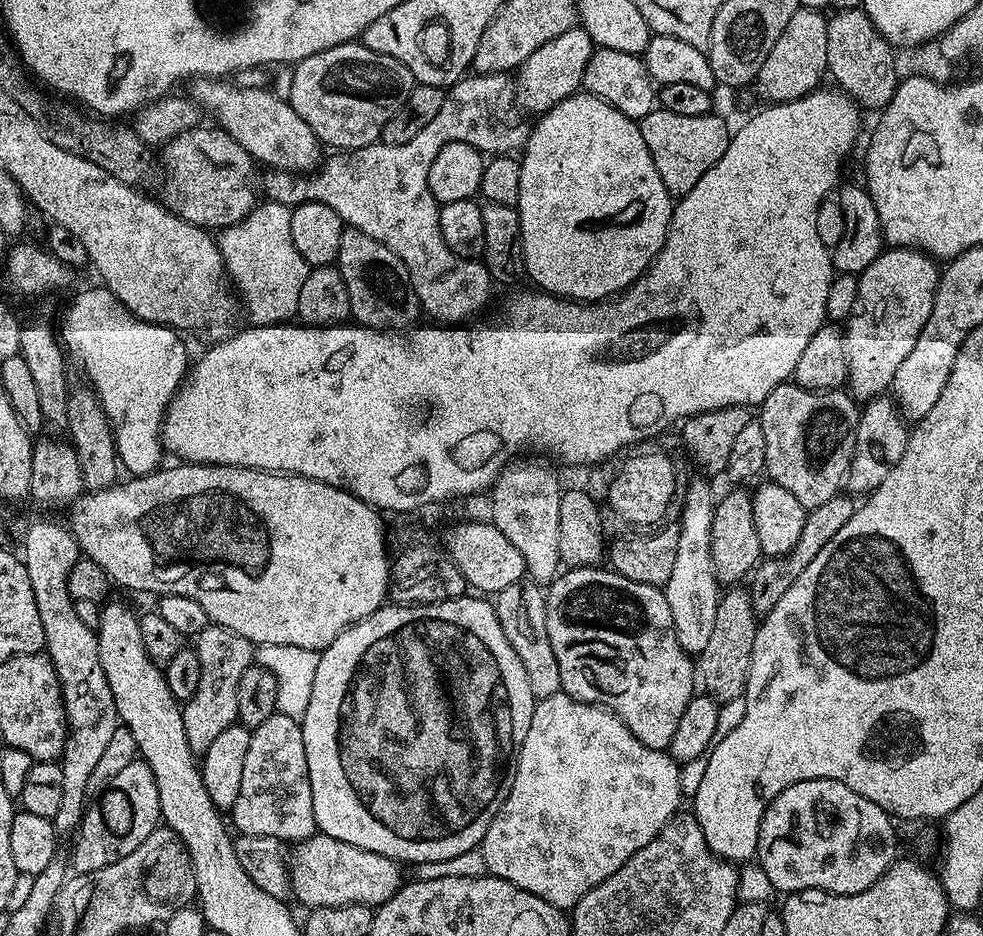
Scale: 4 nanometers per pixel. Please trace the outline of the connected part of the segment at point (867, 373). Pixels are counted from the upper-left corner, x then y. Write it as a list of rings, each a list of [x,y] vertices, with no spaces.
[[[895,246],[885,247],[866,270],[858,273],[856,306],[842,328],[848,359],[846,388],[857,401],[867,402],[891,389],[898,366],[914,350],[914,342],[918,342],[918,334],[934,310],[940,273],[937,261],[927,252]]]

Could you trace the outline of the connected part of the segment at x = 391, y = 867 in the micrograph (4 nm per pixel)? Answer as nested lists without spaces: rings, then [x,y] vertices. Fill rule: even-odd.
[[[313,834],[308,839],[299,841],[293,848],[296,849],[291,849],[290,852],[292,896],[298,903],[305,904],[305,909],[308,910],[347,904],[379,906],[385,904],[398,891],[402,883],[401,865],[397,861],[382,854],[374,854],[370,850],[362,850],[358,846],[350,846],[350,842],[338,842],[338,838]]]

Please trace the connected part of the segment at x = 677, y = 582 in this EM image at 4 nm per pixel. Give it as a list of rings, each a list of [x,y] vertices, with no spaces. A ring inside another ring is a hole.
[[[701,479],[692,480],[688,484],[684,509],[678,517],[678,559],[674,562],[670,578],[662,586],[666,602],[670,602],[670,618],[674,618],[674,634],[678,638],[678,646],[682,646],[682,650],[690,654],[699,654],[706,650],[706,642],[710,639],[714,627],[714,614],[718,614],[718,602],[722,595],[712,561],[711,530],[716,500],[708,489],[708,480]]]

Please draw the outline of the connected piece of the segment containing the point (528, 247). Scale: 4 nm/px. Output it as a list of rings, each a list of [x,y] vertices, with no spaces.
[[[581,90],[570,98],[558,102],[558,106],[543,113],[537,120],[540,121],[536,125],[534,123],[531,125],[528,140],[519,157],[522,183],[518,185],[518,202],[515,207],[522,226],[522,250],[524,251],[524,270],[527,279],[532,279],[536,283],[533,285],[539,291],[565,300],[577,302],[607,300],[627,290],[638,277],[643,276],[645,270],[652,265],[653,260],[662,250],[668,237],[674,198],[666,190],[666,186],[658,174],[658,166],[654,166],[654,158],[650,158],[650,150],[646,150],[646,142],[642,138],[639,123],[626,118],[626,114],[622,114],[622,110],[614,110],[614,106],[610,106],[610,102],[602,102],[602,98]]]

